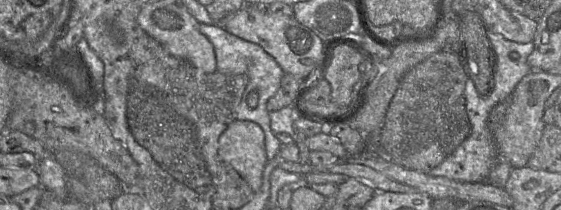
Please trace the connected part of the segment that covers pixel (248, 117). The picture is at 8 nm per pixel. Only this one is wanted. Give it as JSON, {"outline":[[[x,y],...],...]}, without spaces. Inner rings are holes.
{"outline":[[[200,23],[200,32],[205,35],[214,47],[217,71],[228,75],[245,75],[248,79],[247,86],[243,92],[241,101],[237,107],[236,120],[251,121],[258,124],[265,134],[265,150],[267,160],[274,159],[281,148],[282,143],[275,137],[271,126],[270,116],[266,108],[267,101],[273,97],[279,89],[284,71],[274,58],[269,55],[260,45],[243,40],[229,32],[220,25],[206,25]],[[250,92],[257,92],[258,104],[251,109],[247,104],[247,97]]]}

